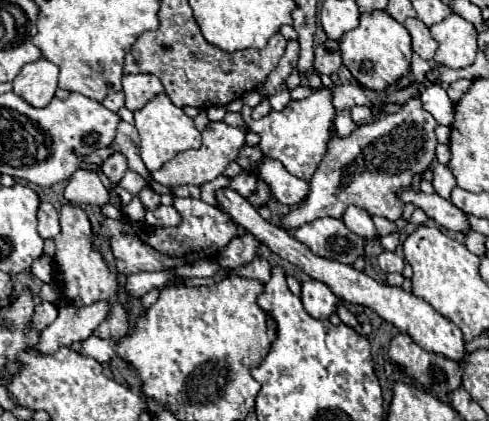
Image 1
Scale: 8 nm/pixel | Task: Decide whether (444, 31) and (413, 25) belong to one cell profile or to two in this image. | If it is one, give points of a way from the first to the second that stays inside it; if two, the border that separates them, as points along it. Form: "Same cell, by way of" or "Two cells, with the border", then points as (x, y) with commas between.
Two cells, with the border (430, 27), (430, 31), (433, 35), (433, 38), (435, 38), (435, 40), (439, 43), (439, 47), (436, 51), (433, 62)

